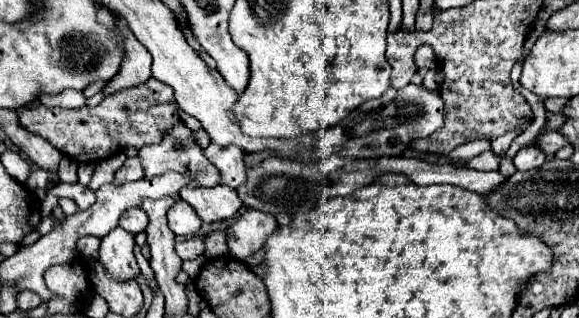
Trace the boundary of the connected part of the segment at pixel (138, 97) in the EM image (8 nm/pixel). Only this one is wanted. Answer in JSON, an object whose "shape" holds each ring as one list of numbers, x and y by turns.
{"shape":[[149,79,133,89,123,89,113,95,107,95,97,107,81,107,81,109,47,109,45,105,37,107,21,107,17,109,21,125,47,139,55,149,59,149,65,157,77,163,99,163,105,157,117,155,127,147,141,149,143,145,151,145,161,141,163,131,169,131,175,123,181,121,177,113,177,103,173,99,173,91,169,85]]}

